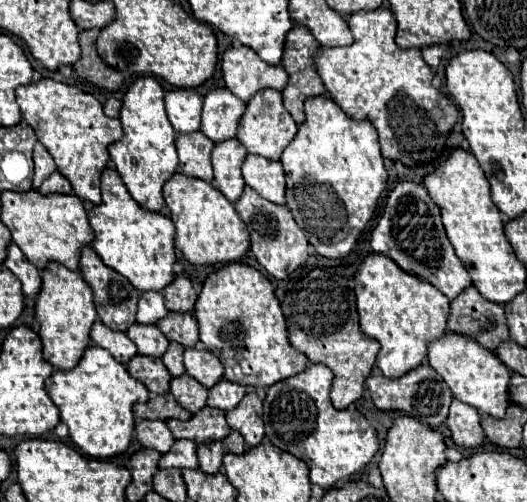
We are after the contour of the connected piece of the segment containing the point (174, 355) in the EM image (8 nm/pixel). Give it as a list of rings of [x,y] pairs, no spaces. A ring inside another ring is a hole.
[[[169,341],[169,349],[165,351],[165,357],[161,357],[161,361],[165,363],[165,367],[169,369],[169,373],[173,375],[173,377],[177,377],[177,375],[183,375],[185,373],[185,367],[183,367],[183,359],[181,359],[181,355],[183,355],[183,345],[179,345],[177,341]]]

